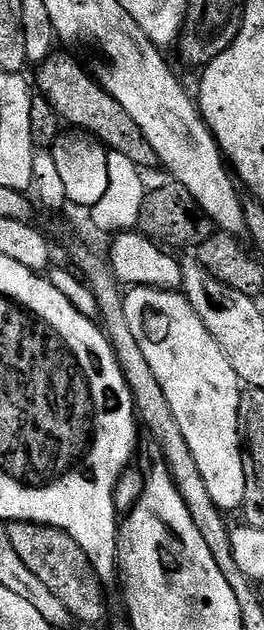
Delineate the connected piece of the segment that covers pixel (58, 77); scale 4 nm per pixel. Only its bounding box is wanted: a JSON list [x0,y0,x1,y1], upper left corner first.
[34,52,160,166]

